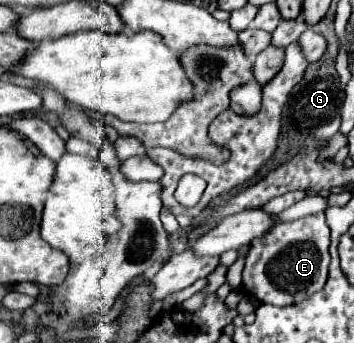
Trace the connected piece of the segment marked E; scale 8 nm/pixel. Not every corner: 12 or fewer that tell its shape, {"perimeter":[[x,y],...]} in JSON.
{"perimeter":[[323,213],[251,243],[243,291],[295,305],[325,285]]}

